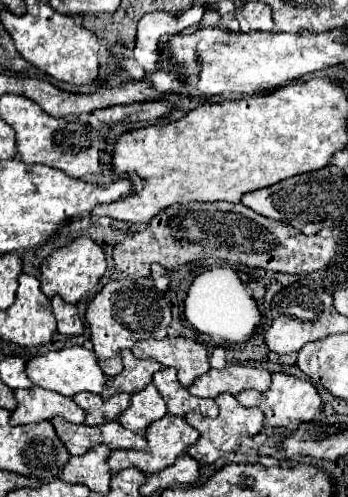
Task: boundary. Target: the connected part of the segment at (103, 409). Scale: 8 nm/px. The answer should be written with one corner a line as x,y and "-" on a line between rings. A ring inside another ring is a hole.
78,392
72,396
72,400
86,412
86,424
94,426
94,424
102,424
102,422
112,422
118,418
118,414
122,414
122,410
128,406
130,402
130,394
120,392
110,396
108,400
102,400
98,394
90,394
90,392

